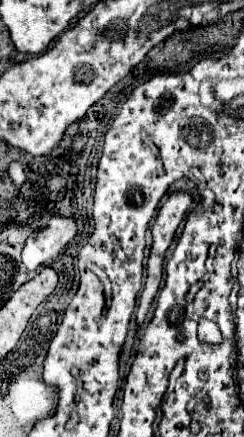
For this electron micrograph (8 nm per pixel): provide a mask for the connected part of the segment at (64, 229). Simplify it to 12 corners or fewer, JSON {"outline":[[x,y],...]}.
{"outline":[[50,218],[28,236],[22,264],[40,270],[68,246],[74,218]]}

